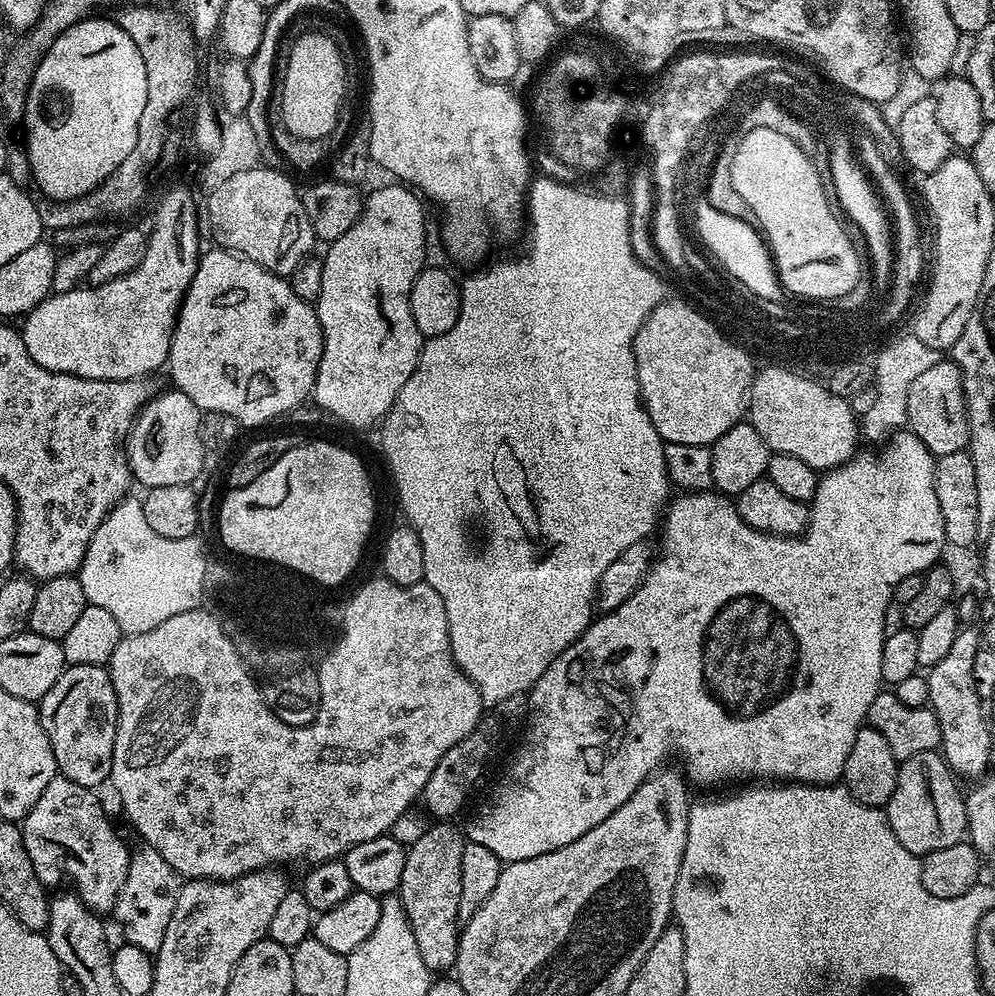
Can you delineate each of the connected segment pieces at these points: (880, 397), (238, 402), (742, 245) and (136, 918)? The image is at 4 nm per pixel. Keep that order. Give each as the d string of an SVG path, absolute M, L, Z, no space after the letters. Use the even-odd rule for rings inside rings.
M914 334L908 336L900 336L890 339L889 345L886 346L884 356L880 357L879 369L874 379L874 385L877 390L875 395L875 405L871 411L867 411L865 416L859 417L860 434L865 441L869 440L869 445L879 446L892 439L897 432L901 431L908 422L908 399L910 398L910 386L914 386L914 382L926 370L930 370L930 366L934 366L942 359L941 353L935 352L930 346L926 346L926 342L922 342Z
M212 246L209 252L207 249L201 255L194 278L188 287L188 293L184 295L180 312L176 315L166 372L172 375L172 380L176 383L173 384L175 391L186 394L186 398L190 398L190 402L194 402L194 406L198 406L201 413L217 412L223 418L237 420L238 423L252 428L255 424L264 424L267 420L274 419L275 416L283 417L292 408L309 399L318 374L318 362L322 358L323 345L324 335L316 317L315 307L302 298L298 298L298 294L294 294L291 283L285 277L277 276L275 272L268 271L267 268L246 259L245 256L237 256L236 253L229 252L226 248Z
M704 198L700 199L694 208L694 222L705 246L727 272L739 281L738 284L743 289L755 299L758 297L775 304L783 299L784 290L776 273L775 264L772 262L771 252L761 233L753 225L714 209L714 206L710 206Z
M140 846L137 852L135 849L128 861L126 882L122 882L114 909L116 924L124 931L123 939L138 946L138 950L155 954L162 946L162 938L166 938L166 926L170 926L170 914L174 914L181 887L181 876L162 854L158 854L158 850L147 846Z

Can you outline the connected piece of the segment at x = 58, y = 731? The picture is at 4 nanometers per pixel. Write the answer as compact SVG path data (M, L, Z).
M73 664L65 667L58 682L54 682L52 689L39 700L38 707L40 721L54 750L57 773L70 778L70 782L78 782L78 786L99 789L99 784L103 780L105 783L112 774L112 755L118 722L118 698L114 694L112 676L107 667L99 664Z

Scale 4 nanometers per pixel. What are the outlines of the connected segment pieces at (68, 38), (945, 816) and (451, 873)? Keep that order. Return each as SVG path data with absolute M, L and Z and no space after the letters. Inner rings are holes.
M99 18L66 30L38 65L30 82L26 98L22 132L28 135L26 159L32 167L35 187L40 187L50 200L74 200L94 190L103 180L110 178L126 154L134 150L138 138L138 118L146 107L146 66L134 38L116 24L115 19Z
M939 751L914 754L914 758L899 761L894 794L890 794L890 802L886 806L886 811L888 825L894 838L898 838L898 842L906 846L910 854L922 858L934 850L946 850L946 846L954 846L965 839L968 830L968 815L964 805L965 793L962 788L960 792L956 783L958 783L957 777Z
M436 822L425 827L422 838L418 842L407 845L406 866L402 866L402 882L398 895L406 910L406 918L410 922L410 930L414 930L414 942L418 942L418 954L422 954L422 962L426 962L428 971L433 974L444 974L455 969L458 958L458 942L462 921L460 918L460 899L462 898L462 850L466 843L463 831L455 828L452 822Z

